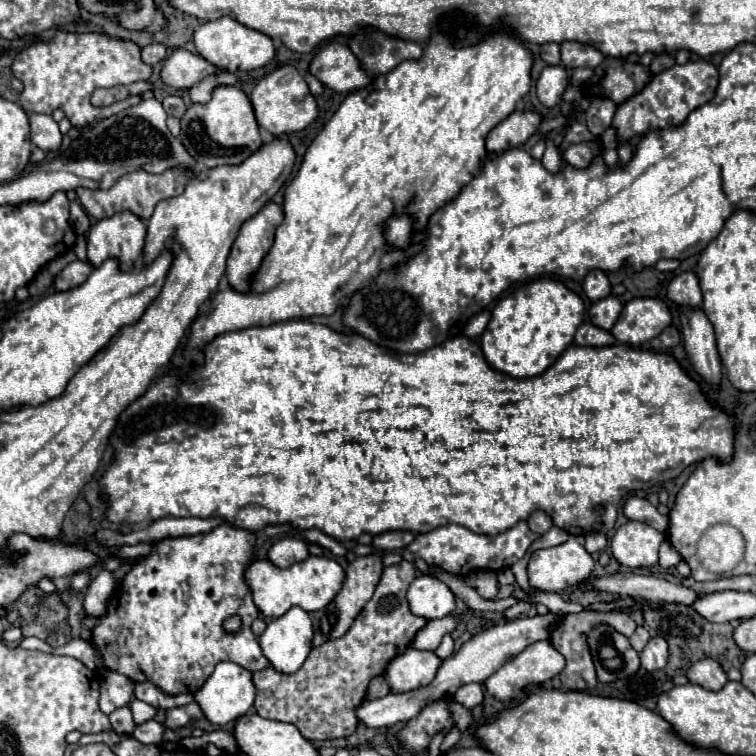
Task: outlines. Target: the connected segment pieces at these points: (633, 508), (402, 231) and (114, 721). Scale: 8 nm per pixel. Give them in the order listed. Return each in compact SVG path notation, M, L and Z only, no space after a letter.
M630 496L624 504L624 514L628 520L638 520L638 522L646 522L648 526L666 532L668 528L668 518L662 516L646 498L640 496Z
M400 216L400 218L390 218L386 222L386 238L390 244L396 248L406 248L412 232L412 218L410 216Z
M128 706L114 710L110 714L110 724L112 724L112 730L116 734L120 734L120 736L130 736L134 732L134 728L136 728L136 724L132 720L132 712L130 712Z

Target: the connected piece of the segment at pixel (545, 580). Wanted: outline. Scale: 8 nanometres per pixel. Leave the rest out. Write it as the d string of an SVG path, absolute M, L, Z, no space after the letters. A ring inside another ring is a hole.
M570 536L560 546L532 552L528 578L532 588L558 592L586 580L592 574L592 568L594 560L584 550L584 538Z

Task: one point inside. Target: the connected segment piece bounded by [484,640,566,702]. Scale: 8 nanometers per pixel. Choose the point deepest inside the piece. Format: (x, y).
(539, 662)

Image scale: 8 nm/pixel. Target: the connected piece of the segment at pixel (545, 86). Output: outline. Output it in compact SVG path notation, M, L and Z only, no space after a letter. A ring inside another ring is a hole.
M546 66L536 82L536 92L540 102L550 108L560 102L560 96L566 90L566 86L568 86L568 74L564 66Z

